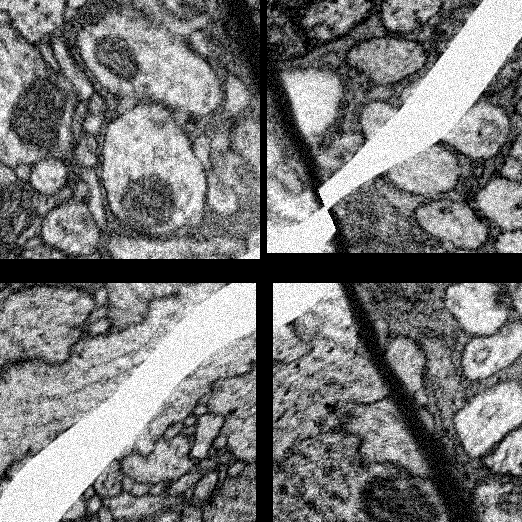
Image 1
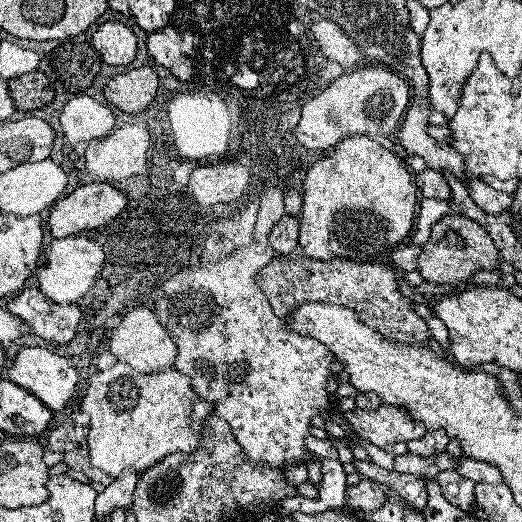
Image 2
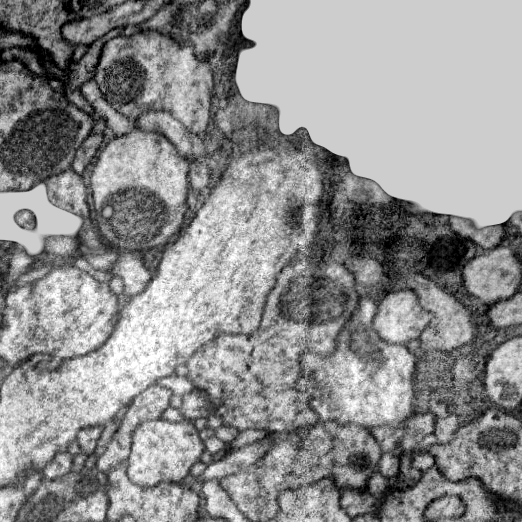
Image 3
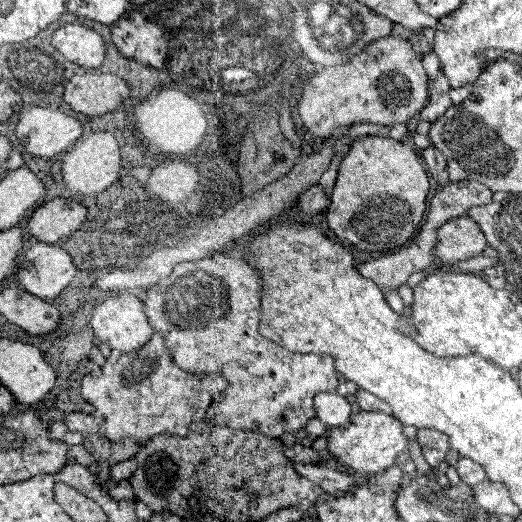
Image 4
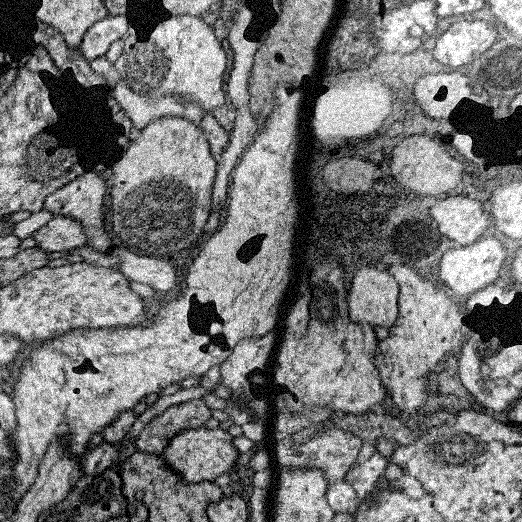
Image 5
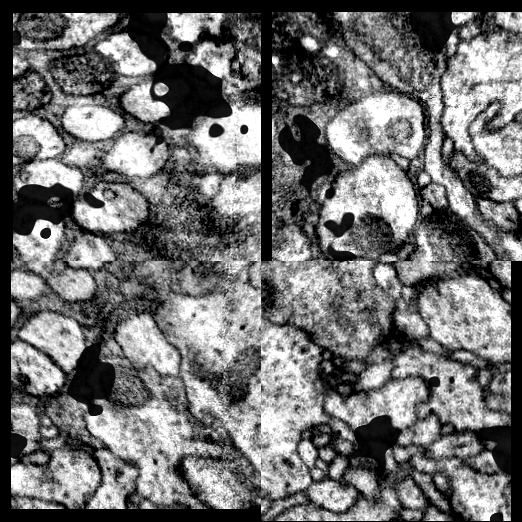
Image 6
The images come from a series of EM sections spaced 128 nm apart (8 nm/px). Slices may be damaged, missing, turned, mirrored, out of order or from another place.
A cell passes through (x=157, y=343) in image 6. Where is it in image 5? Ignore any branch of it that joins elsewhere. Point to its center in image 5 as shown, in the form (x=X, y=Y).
(x=374, y=295)

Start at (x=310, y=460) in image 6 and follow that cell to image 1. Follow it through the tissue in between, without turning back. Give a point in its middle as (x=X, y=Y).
(x=208, y=466)

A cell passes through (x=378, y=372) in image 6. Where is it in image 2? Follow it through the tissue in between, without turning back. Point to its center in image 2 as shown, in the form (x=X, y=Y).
(x=368, y=402)

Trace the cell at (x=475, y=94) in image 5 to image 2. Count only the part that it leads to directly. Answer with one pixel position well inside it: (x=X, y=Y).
(x=131, y=92)

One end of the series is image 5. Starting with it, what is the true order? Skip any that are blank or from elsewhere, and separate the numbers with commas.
5, 3, 4, 1, 2, 6

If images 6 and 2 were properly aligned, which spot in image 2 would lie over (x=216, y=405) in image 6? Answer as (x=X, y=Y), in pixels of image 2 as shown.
(x=212, y=404)

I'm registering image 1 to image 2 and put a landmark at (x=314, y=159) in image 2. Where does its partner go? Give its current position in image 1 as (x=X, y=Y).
(x=198, y=131)

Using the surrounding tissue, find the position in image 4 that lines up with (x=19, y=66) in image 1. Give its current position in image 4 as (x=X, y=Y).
(x=480, y=114)

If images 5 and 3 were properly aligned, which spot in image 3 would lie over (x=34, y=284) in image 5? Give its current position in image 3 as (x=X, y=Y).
(x=33, y=295)

